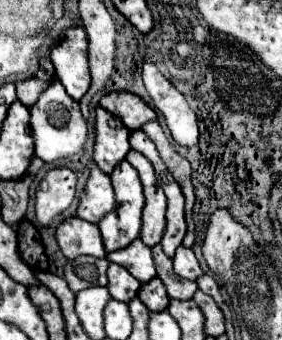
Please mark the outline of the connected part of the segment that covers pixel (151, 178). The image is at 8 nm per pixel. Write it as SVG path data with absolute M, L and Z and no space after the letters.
M131 149L125 155L125 161L131 163L141 179L143 195L145 195L145 207L143 207L143 225L141 225L141 241L149 247L157 245L163 237L165 227L165 195L163 189L157 183L157 175L149 163L147 157L139 155L135 149Z

